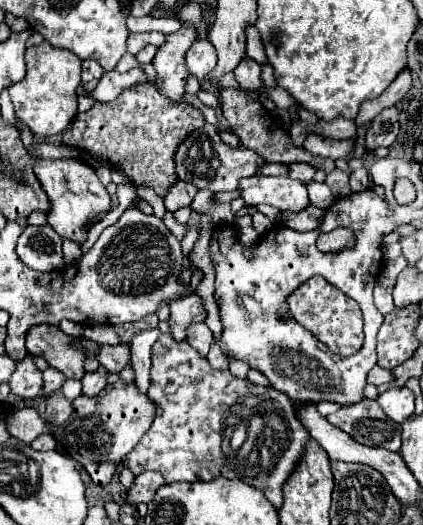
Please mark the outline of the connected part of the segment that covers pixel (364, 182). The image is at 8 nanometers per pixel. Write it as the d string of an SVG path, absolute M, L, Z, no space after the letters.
M357 168L357 170L353 170L351 176L349 176L349 184L351 184L351 190L353 190L353 192L365 192L365 190L371 186L367 168Z

